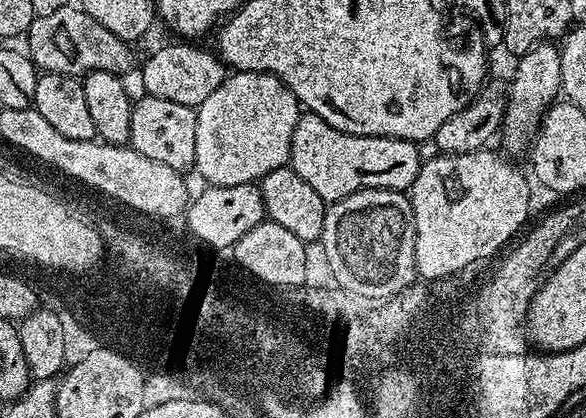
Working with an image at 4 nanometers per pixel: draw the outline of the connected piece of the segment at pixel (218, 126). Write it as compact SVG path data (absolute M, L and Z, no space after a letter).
M232 71L201 102L196 111L197 118L197 150L195 151L196 173L207 179L208 185L217 188L255 184L262 181L273 170L284 167L291 159L291 143L293 130L301 115L299 99L281 83L276 76L267 72L237 72Z

